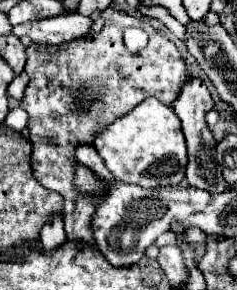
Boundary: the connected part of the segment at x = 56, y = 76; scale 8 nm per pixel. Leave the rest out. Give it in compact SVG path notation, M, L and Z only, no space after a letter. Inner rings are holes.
M113 19L111 25L103 25L97 33L85 33L79 41L61 43L57 49L41 43L31 43L27 47L29 59L25 71L29 75L29 85L21 107L29 113L27 129L33 143L31 167L35 179L43 187L63 195L67 239L81 239L95 245L89 225L95 205L91 197L83 197L75 189L75 149L79 145L93 145L95 137L107 125L127 115L147 97L157 97L161 103L171 105L191 79L177 45L151 25L147 25L145 31L149 33L149 43L137 53L127 51L119 19Z

